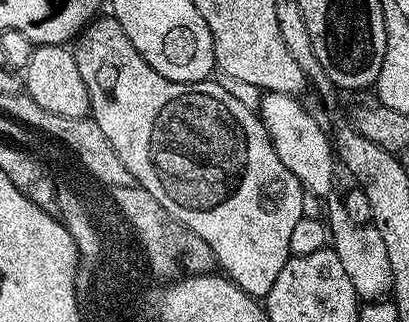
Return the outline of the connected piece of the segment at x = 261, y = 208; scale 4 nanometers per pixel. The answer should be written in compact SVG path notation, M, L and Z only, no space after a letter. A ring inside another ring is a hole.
M111 16L93 18L75 39L74 53L78 72L82 72L82 80L88 89L90 116L96 121L98 128L102 128L106 140L110 140L114 152L118 152L118 156L122 156L122 164L126 164L126 168L131 172L133 183L154 196L154 199L170 212L170 216L177 218L186 228L190 228L192 232L196 232L198 236L206 240L206 244L210 246L210 251L215 258L215 265L219 269L225 270L221 271L226 275L228 281L234 283L238 289L246 292L252 298L257 300L267 298L270 288L274 288L274 280L278 280L278 272L282 272L282 268L290 257L290 235L297 226L298 220L305 217L306 191L301 186L298 176L294 176L294 172L290 172L290 168L286 168L286 164L282 164L282 160L278 160L278 152L268 138L268 128L264 124L264 119L253 107L242 104L242 100L230 96L230 92L226 92L226 88L222 88L215 80L175 82L166 80L166 76L154 72L154 68L150 68L150 64L146 64L146 60L140 55L138 48L134 48L134 44L130 44L130 36L126 36L126 32L122 32L122 24L118 24L118 20Z

